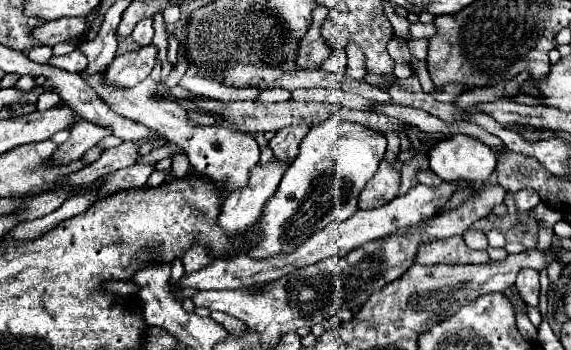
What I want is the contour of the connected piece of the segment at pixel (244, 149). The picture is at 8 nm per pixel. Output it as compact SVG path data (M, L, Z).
M91 77L89 85L95 89L95 93L119 115L133 119L137 123L143 123L151 129L155 129L157 133L163 135L163 139L167 139L169 143L177 145L179 149L183 149L189 157L189 163L203 175L219 181L227 191L235 191L239 187L247 187L249 183L249 171L251 167L259 161L259 147L255 143L255 135L253 133L237 133L233 129L227 127L203 127L203 125L195 125L189 117L187 111L183 107L179 107L175 101L169 99L159 99L157 93L157 83L147 77L145 81L141 81L137 87L133 89L115 89L115 87L107 87L103 85L103 79Z

